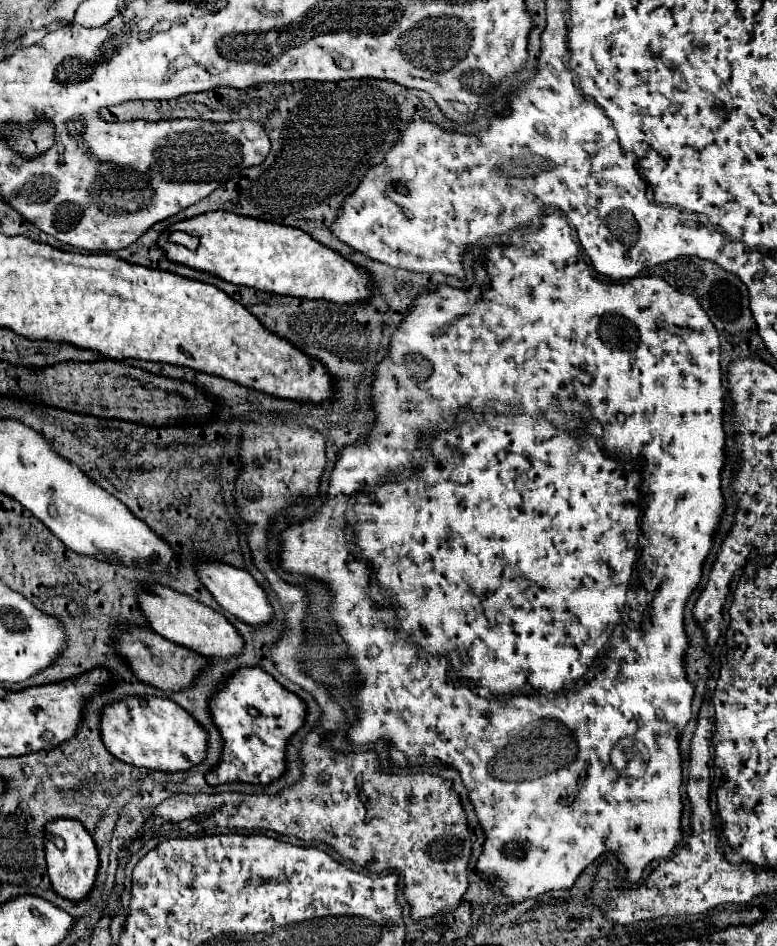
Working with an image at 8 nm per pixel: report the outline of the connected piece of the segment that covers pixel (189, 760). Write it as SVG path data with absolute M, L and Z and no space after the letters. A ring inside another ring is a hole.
M126 697L124 701L104 707L100 731L106 749L114 757L150 771L188 771L204 763L208 751L208 733L204 727L198 725L186 709L164 697Z

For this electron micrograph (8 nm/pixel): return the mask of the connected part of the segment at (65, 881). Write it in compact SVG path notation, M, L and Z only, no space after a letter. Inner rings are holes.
M58 819L54 823L46 825L46 831L50 831L50 839L46 839L46 863L48 863L48 875L52 881L52 889L68 899L68 901L84 901L88 899L90 891L94 889L96 875L98 875L98 849L92 839L92 835L78 823L70 819ZM54 837L64 839L64 849L58 849L54 845Z

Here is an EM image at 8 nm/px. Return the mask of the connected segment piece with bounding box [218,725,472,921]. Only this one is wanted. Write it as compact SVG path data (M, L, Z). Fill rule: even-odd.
M320 725L306 737L306 745L302 749L304 777L300 783L288 787L282 795L276 797L267 794L224 793L222 795L224 805L218 813L218 821L222 821L222 825L230 829L265 829L276 831L282 836L298 837L304 841L324 841L332 845L342 857L354 861L354 865L366 867L374 873L396 871L402 875L402 865L404 865L404 885L406 885L404 895L412 905L414 921L456 909L468 887L468 861L472 855L470 829L460 797L454 793L454 789L448 785L446 779L436 775L384 773L378 761L378 753L374 749L352 751L352 753L344 753L338 749L334 751L332 737L336 737L338 731L340 725L334 729ZM356 775L360 775L360 783L362 783L360 785L362 801L358 797Z

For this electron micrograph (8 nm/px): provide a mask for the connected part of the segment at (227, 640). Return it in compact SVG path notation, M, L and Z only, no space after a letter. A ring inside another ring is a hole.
M156 585L152 591L138 595L142 613L150 621L152 629L166 637L168 641L174 641L176 645L182 645L186 649L194 649L202 657L218 657L218 659L230 659L244 649L244 639L236 631L236 627L218 611L194 601L188 595L182 595L178 591L172 591L168 587Z

